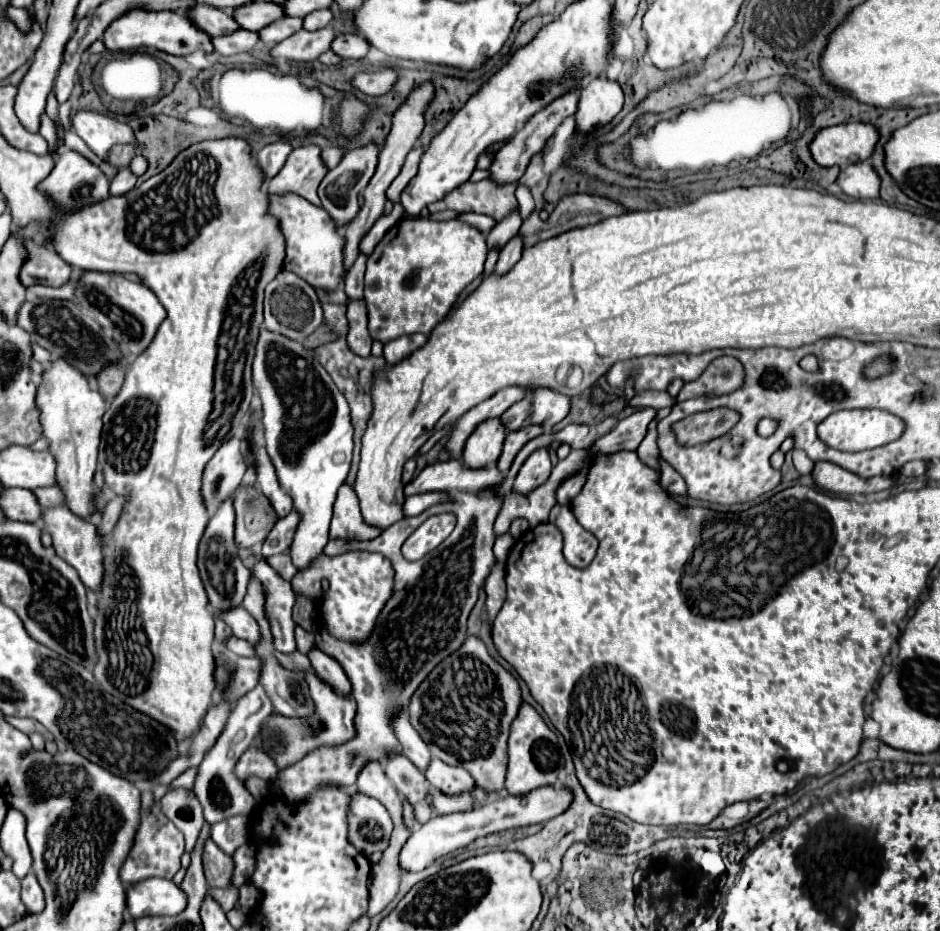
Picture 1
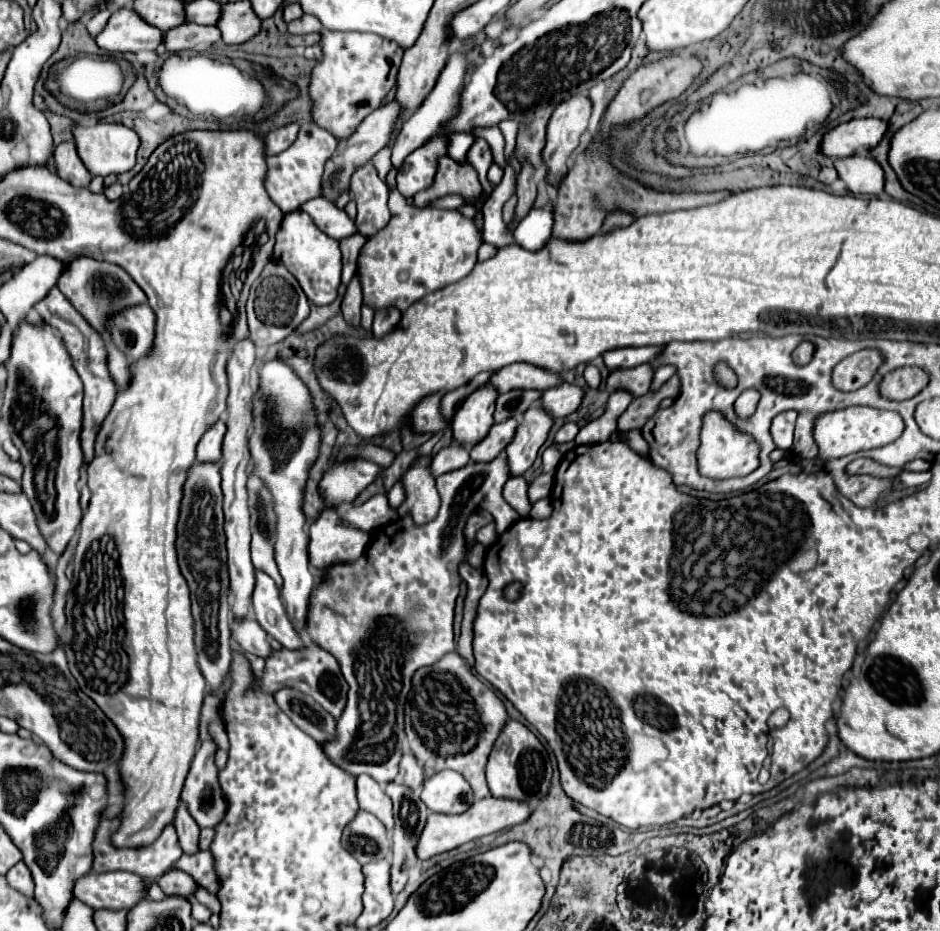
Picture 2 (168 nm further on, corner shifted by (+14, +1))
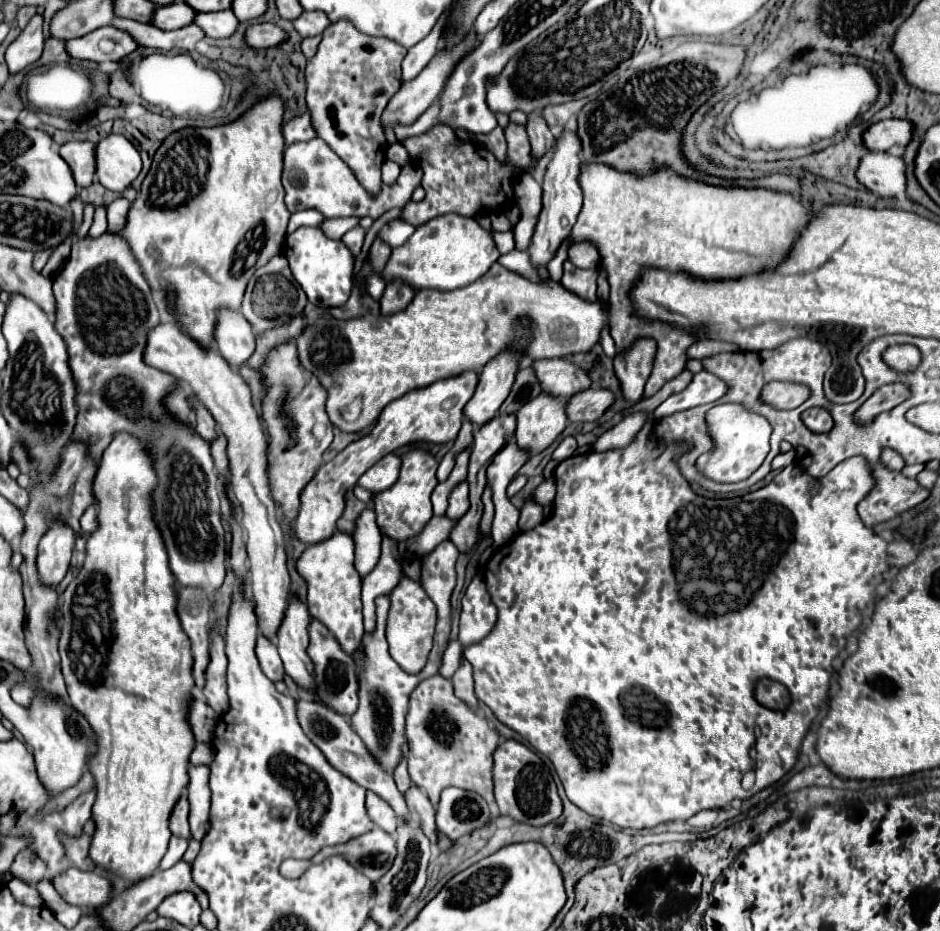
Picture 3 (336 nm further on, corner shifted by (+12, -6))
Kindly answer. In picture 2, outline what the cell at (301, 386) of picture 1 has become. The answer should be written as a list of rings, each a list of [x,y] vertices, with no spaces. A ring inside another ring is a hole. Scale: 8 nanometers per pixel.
[[[272,359],[260,367],[258,375],[260,389],[254,397],[254,423],[250,437],[250,453],[254,459],[252,473],[262,479],[262,483],[272,495],[272,505],[276,513],[274,555],[280,575],[284,579],[280,597],[284,601],[286,615],[294,623],[294,629],[302,633],[306,627],[310,595],[314,589],[314,573],[310,571],[308,563],[308,533],[306,519],[302,513],[302,497],[308,479],[308,469],[318,457],[320,431],[316,425],[310,393],[286,363]]]

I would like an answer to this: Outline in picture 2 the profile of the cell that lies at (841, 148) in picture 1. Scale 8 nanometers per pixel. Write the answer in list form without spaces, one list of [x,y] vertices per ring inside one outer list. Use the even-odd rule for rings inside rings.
[[[874,117],[840,123],[830,133],[824,135],[822,153],[828,157],[866,155],[882,141],[886,129],[888,129],[888,123]]]

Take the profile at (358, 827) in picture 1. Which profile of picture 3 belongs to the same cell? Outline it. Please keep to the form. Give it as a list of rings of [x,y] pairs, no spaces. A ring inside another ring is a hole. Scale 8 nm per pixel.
[[[374,828],[374,830],[370,830],[362,836],[356,836],[344,844],[324,848],[318,858],[322,860],[332,854],[344,856],[358,872],[362,872],[372,882],[376,882],[392,866],[392,862],[396,858],[396,844],[388,832]]]

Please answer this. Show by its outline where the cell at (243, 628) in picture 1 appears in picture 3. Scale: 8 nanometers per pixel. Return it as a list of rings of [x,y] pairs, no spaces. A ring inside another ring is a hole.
[[[258,636],[258,644],[256,644],[256,656],[260,662],[260,668],[264,670],[264,674],[270,680],[282,680],[284,678],[284,668],[282,668],[282,660],[278,656],[276,644],[266,638],[266,636]]]

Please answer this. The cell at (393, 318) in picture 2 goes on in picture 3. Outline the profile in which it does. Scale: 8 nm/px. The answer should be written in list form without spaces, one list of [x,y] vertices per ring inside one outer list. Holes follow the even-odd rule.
[[[392,284],[392,288],[384,290],[384,296],[380,298],[380,314],[392,316],[402,312],[414,298],[414,292],[406,284]]]

